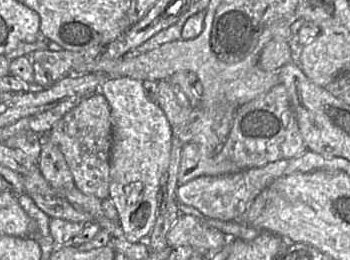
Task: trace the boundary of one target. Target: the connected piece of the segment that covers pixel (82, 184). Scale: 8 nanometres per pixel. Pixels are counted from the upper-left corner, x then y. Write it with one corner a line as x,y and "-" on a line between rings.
98,92
85,98
42,136
61,150
72,173
73,182
80,191
98,198
108,198
112,120
110,105
103,94

